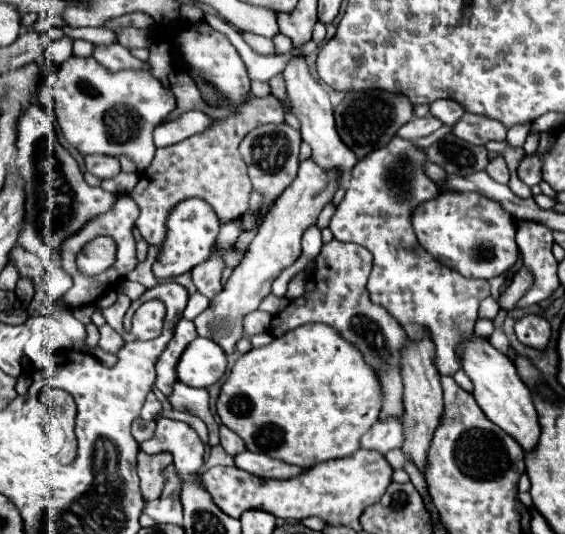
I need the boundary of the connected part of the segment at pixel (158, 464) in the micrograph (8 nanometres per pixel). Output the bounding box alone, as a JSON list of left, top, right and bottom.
[138,451,172,499]

